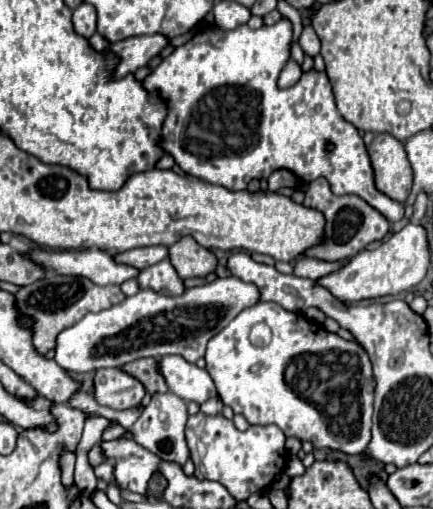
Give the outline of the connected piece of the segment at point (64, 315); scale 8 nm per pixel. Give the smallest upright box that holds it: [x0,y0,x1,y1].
[16,274,126,354]

